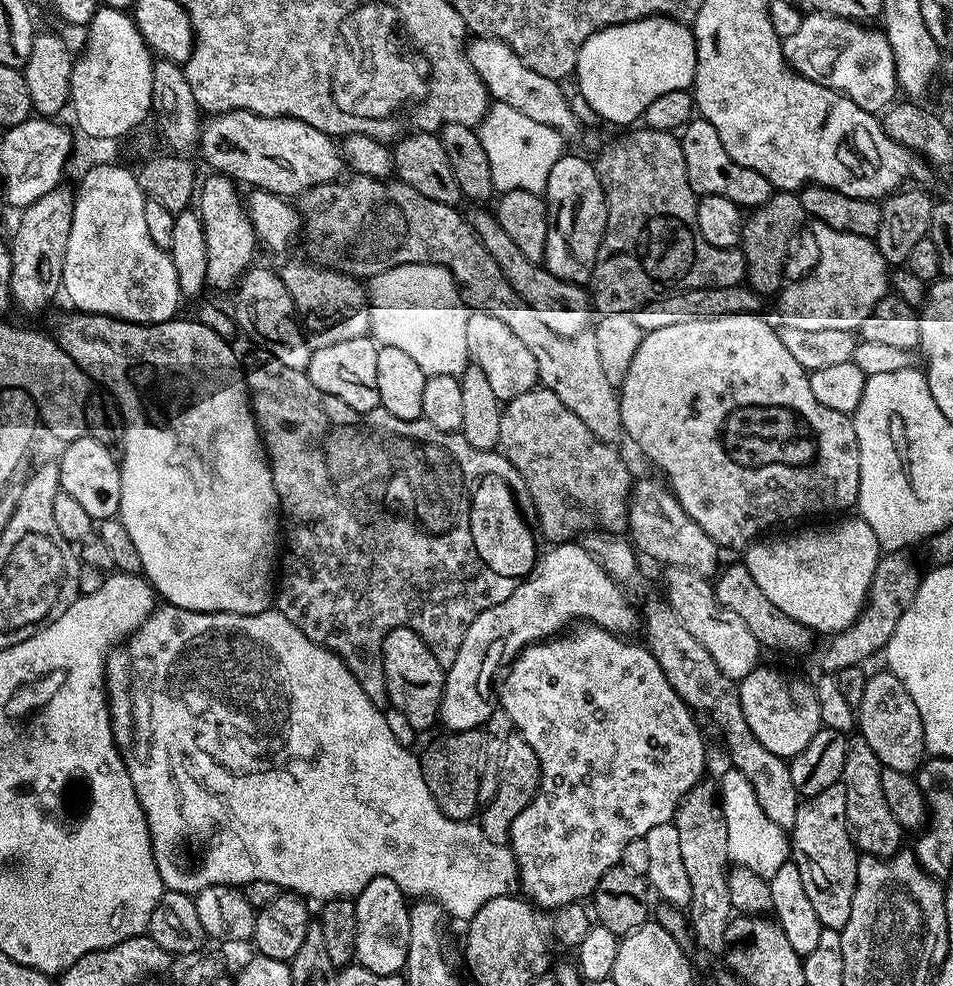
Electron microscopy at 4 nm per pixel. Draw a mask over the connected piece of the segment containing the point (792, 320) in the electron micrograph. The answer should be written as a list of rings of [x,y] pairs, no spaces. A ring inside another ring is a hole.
[[[813,223],[812,236],[816,239],[816,252],[820,257],[809,276],[785,283],[778,293],[780,316],[783,326],[795,326],[797,330],[856,330],[874,310],[874,306],[890,288],[890,268],[885,264],[875,239],[858,234],[846,234],[825,224]]]

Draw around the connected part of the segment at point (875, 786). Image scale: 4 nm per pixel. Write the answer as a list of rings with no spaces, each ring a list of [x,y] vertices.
[[[856,738],[848,745],[846,766],[842,766],[840,779],[846,790],[846,814],[848,815],[848,831],[852,834],[852,843],[866,856],[893,856],[901,851],[900,836],[902,829],[886,804],[882,792],[883,767],[870,750],[868,743]]]

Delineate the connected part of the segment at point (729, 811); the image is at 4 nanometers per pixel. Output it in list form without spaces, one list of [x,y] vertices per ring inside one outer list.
[[[734,767],[727,769],[721,780],[718,780],[718,795],[724,806],[726,818],[726,838],[728,839],[728,859],[733,865],[754,870],[754,874],[771,878],[778,866],[789,863],[790,840],[785,829],[779,828],[762,810],[754,794],[754,786]]]

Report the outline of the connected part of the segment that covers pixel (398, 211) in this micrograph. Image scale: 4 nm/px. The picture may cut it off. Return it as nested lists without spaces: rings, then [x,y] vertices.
[[[349,175],[347,178],[331,180],[329,184],[319,184],[301,192],[298,197],[298,211],[302,221],[302,232],[310,243],[316,247],[327,267],[338,272],[345,272],[347,276],[357,278],[371,278],[382,274],[392,267],[406,266],[410,263],[436,264],[444,267],[456,281],[461,298],[469,309],[494,314],[501,322],[506,322],[514,335],[534,354],[534,362],[538,362],[539,383],[550,389],[602,442],[615,445],[616,439],[624,436],[624,427],[620,417],[620,398],[617,389],[610,386],[610,382],[602,375],[602,365],[598,358],[596,344],[587,335],[581,334],[575,338],[559,336],[542,322],[540,315],[506,282],[502,270],[498,270],[498,262],[490,258],[486,246],[477,238],[471,223],[459,216],[456,208],[446,206],[442,202],[434,202],[423,194],[418,194],[410,186],[406,186],[395,178],[381,178],[379,176]]]

